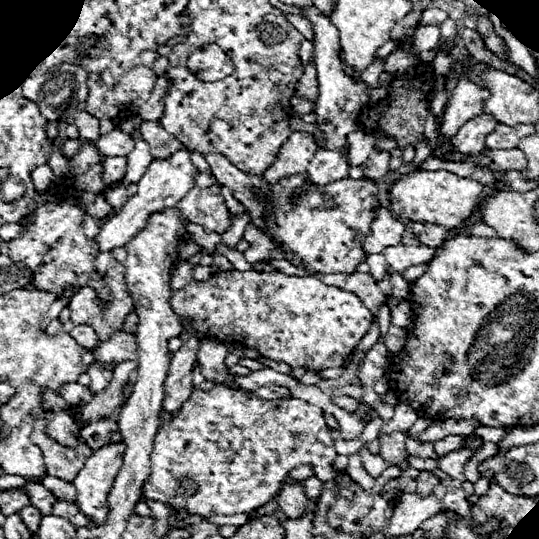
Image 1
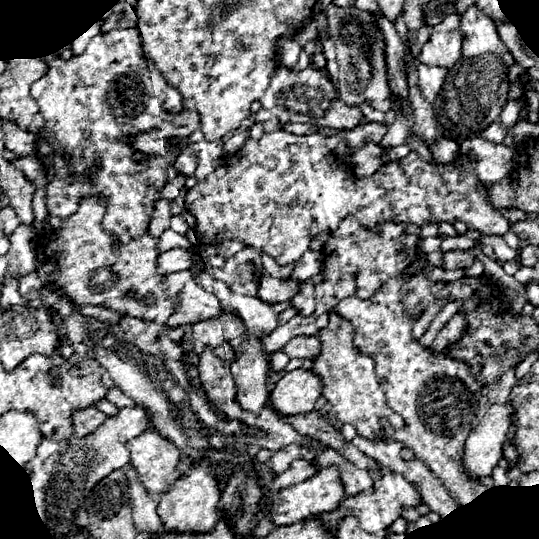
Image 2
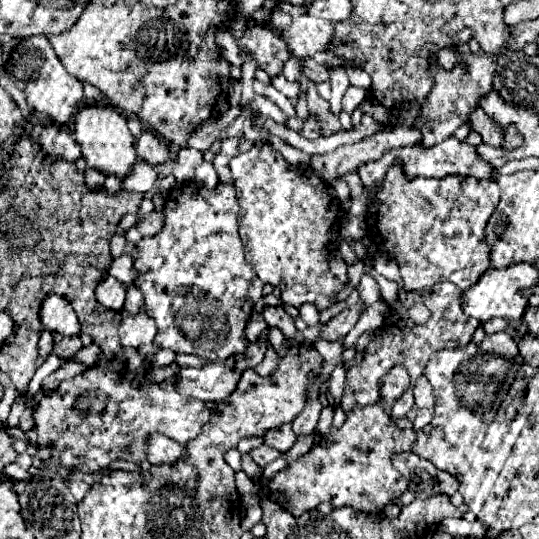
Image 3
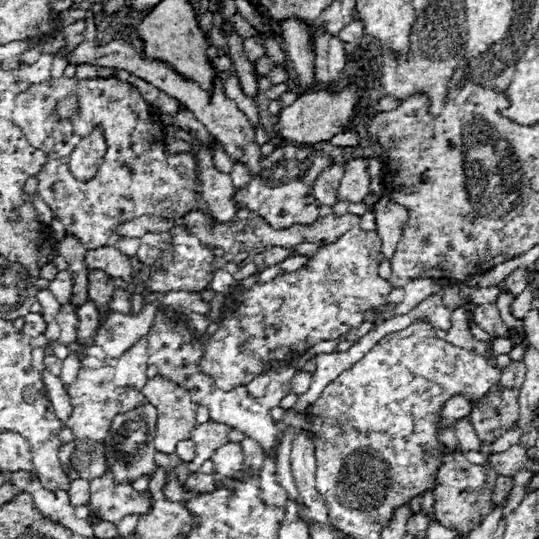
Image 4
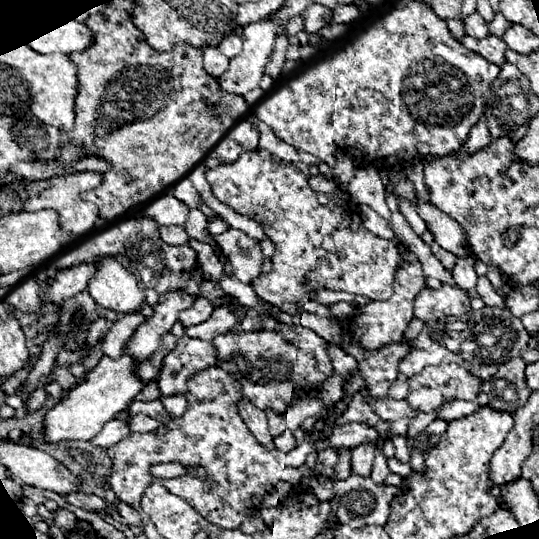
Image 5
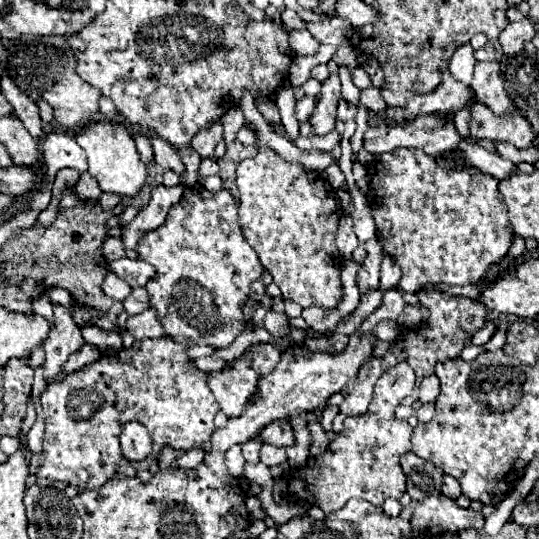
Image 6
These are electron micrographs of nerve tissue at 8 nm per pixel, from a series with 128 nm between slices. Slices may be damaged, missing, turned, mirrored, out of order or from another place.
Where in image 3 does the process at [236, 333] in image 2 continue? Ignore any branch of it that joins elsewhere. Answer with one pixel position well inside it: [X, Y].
[148, 227]

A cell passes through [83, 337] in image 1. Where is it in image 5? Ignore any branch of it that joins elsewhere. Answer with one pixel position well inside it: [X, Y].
[465, 277]

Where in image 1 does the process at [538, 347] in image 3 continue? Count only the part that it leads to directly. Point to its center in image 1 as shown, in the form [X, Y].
[61, 427]

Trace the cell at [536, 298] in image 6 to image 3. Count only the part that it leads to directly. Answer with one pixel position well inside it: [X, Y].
[501, 293]

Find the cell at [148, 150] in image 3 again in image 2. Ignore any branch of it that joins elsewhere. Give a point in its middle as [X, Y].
[211, 331]

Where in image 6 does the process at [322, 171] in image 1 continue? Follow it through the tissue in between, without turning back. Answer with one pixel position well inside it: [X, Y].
[136, 273]

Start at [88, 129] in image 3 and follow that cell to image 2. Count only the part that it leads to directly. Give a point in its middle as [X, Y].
[298, 391]

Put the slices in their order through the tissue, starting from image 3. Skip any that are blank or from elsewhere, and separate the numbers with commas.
3, 6, 1, 4, 5, 2

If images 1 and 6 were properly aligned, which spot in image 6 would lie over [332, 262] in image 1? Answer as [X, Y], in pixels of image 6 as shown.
[227, 223]

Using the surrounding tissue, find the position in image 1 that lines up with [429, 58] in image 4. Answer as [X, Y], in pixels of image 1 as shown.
[531, 228]

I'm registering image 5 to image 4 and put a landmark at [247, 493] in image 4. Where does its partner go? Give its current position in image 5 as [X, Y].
[488, 215]

